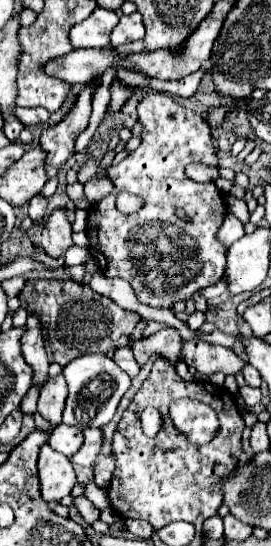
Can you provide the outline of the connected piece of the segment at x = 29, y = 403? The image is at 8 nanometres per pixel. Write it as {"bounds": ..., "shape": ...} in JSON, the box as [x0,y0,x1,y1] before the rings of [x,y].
{"bounds":[20,384,42,414],"shape":[[[32,384],[32,388],[28,390],[28,394],[26,394],[26,396],[24,396],[24,400],[22,400],[22,406],[20,406],[20,410],[22,410],[22,412],[30,414],[30,412],[34,412],[34,410],[36,410],[36,400],[38,400],[38,392],[40,392],[40,388],[42,388],[42,386]]]}

